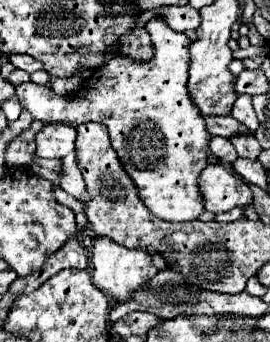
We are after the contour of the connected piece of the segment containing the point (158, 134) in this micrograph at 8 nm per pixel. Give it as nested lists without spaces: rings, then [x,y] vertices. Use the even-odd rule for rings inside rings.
[[[161,18],[147,22],[155,56],[149,62],[133,62],[125,56],[113,56],[103,68],[93,72],[89,80],[83,80],[73,98],[55,94],[49,86],[33,82],[17,86],[21,106],[31,112],[35,120],[45,124],[83,124],[99,122],[109,128],[111,146],[115,148],[123,170],[137,186],[137,194],[143,204],[161,220],[189,222],[199,218],[203,198],[197,188],[201,170],[209,164],[205,146],[207,130],[205,118],[187,94],[189,78],[189,38],[181,32],[173,32]]]

